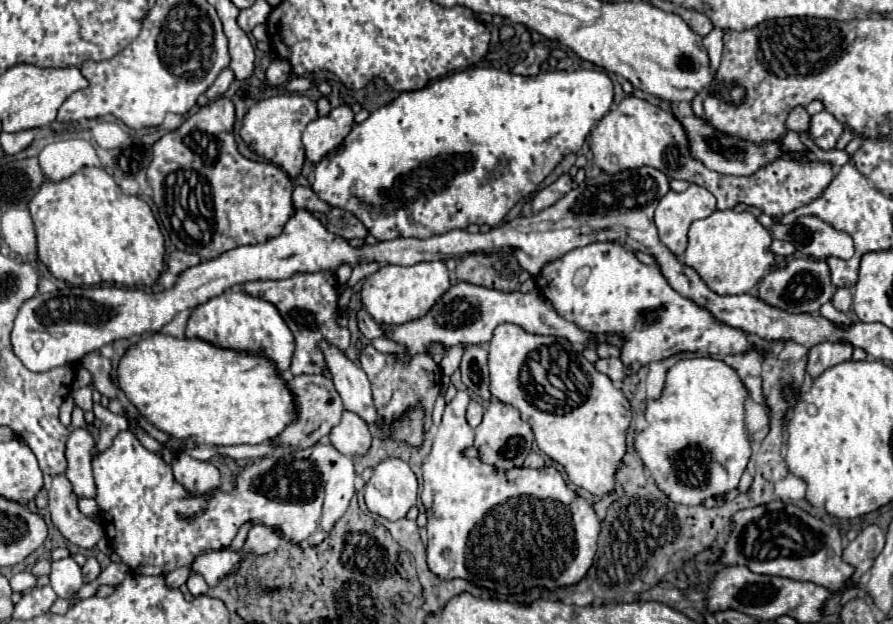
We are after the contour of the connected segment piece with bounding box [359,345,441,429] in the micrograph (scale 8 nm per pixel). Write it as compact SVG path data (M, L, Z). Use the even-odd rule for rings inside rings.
M367 345L361 351L361 367L367 373L369 381L371 381L371 389L373 389L373 399L375 399L375 407L381 419L391 421L395 417L401 417L407 409L411 409L413 405L421 403L425 407L425 429L431 427L431 411L433 411L433 403L441 391L439 387L439 375L441 369L439 365L427 355L411 355L407 363L401 363L395 355L389 353L379 353L373 345Z

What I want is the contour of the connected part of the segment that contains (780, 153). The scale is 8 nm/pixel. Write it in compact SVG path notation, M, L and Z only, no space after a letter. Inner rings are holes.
M673 107L673 115L675 119L683 125L683 129L687 131L687 141L691 143L691 155L695 155L695 159L699 159L707 169L717 171L717 173L725 173L725 175L753 175L759 167L773 163L775 159L807 159L807 155L811 153L809 149L805 151L783 151L783 141L767 141L767 143L751 143L733 135L723 135L723 131L715 131L715 127L711 127L711 123L707 123L707 119L701 117L685 117L679 115L679 109Z

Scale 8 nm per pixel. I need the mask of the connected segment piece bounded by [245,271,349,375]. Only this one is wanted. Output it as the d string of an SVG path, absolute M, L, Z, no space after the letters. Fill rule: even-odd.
M319 271L319 273L297 273L289 279L281 279L281 281L251 281L245 283L245 293L265 299L269 303L273 303L277 307L277 311L281 313L281 317L285 319L285 323L289 325L293 337L295 337L295 355L291 361L291 373L293 375L303 375L303 373L323 373L325 359L323 359L323 351L319 349L321 341L327 341L335 347L339 347L339 351L347 351L349 347L349 329L341 327L337 323L339 317L339 309L337 309L337 301L339 301L339 283L337 277L333 277L335 273L331 271Z

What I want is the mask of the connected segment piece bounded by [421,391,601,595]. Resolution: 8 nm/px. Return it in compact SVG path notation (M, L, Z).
M457 391L451 403L447 403L443 421L437 427L433 449L423 463L423 491L421 501L427 509L427 563L429 569L443 577L461 577L473 581L501 595L517 595L531 587L557 589L581 581L593 563L597 551L597 537L601 523L589 501L571 491L555 467L525 469L515 467L511 471L495 471L495 467L481 459L465 457L465 449L473 443L473 429L465 419L469 405L467 391Z

